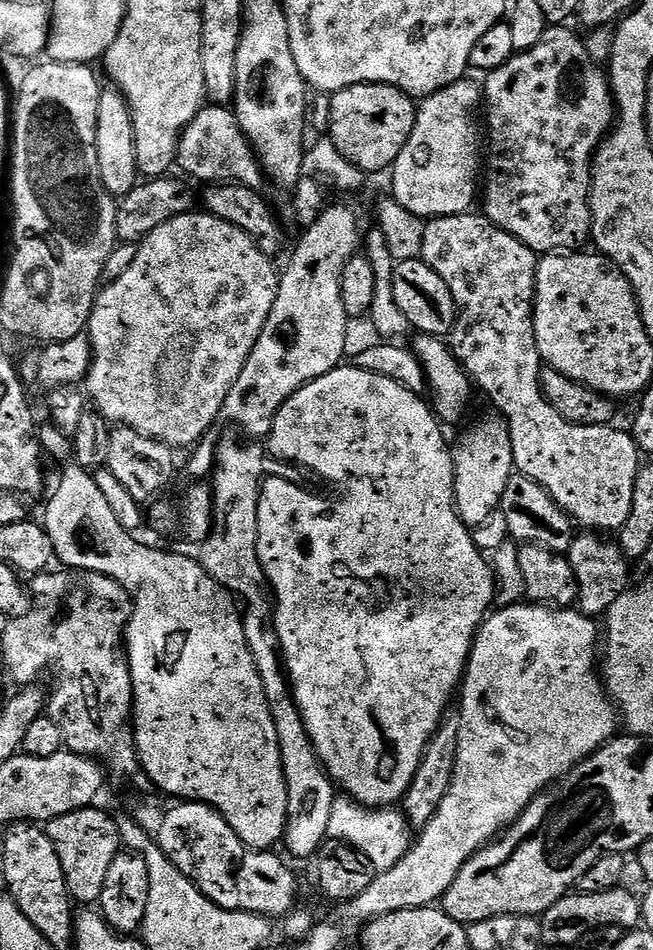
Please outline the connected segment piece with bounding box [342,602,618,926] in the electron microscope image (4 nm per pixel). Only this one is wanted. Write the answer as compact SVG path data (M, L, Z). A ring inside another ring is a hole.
M523 602L524 604L512 604L509 608L497 607L480 625L480 630L472 641L472 652L468 656L468 667L464 674L463 683L468 686L468 700L459 697L458 713L460 716L461 728L458 734L456 761L453 766L452 781L449 789L446 790L445 797L442 798L441 805L437 812L430 818L424 828L419 829L414 843L402 859L392 868L384 871L377 871L370 882L370 886L359 894L358 897L348 901L343 905L344 920L348 924L357 924L363 926L369 920L376 920L379 916L394 914L398 910L414 910L415 908L427 908L443 901L446 890L458 878L458 870L466 866L466 862L477 855L503 828L508 828L524 811L528 808L528 803L543 790L549 786L555 785L557 781L568 775L575 764L580 764L586 757L592 755L600 749L602 744L607 744L609 740L617 735L616 720L618 724L618 712L610 699L598 671L598 632L596 636L597 621L593 617L584 615L583 612L572 606L564 606L557 610L552 606L545 606L535 602Z

